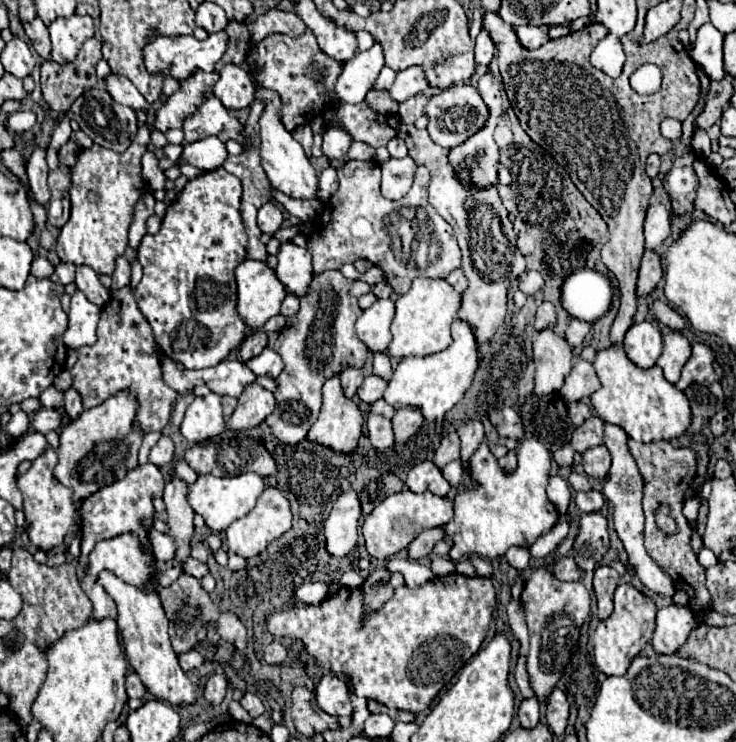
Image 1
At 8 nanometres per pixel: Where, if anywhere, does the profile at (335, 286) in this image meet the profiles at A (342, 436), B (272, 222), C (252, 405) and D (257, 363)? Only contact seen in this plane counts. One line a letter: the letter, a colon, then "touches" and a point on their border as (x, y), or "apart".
A: touches (320, 404)
B: apart
C: touches (275, 406)
D: touches (282, 359)

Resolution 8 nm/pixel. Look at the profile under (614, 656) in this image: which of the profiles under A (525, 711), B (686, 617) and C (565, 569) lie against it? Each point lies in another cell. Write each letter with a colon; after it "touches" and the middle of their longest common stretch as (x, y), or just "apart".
A: apart
B: touches (654, 623)
C: apart

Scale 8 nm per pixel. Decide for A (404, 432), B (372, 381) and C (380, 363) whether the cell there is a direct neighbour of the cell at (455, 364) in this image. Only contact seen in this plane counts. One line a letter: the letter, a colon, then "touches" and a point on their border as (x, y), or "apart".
A: touches (414, 407)
B: touches (385, 389)
C: touches (393, 372)

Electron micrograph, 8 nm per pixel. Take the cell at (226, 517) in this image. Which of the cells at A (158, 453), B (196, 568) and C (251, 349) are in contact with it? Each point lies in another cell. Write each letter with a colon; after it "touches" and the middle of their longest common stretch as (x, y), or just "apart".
A: apart
B: apart
C: apart

